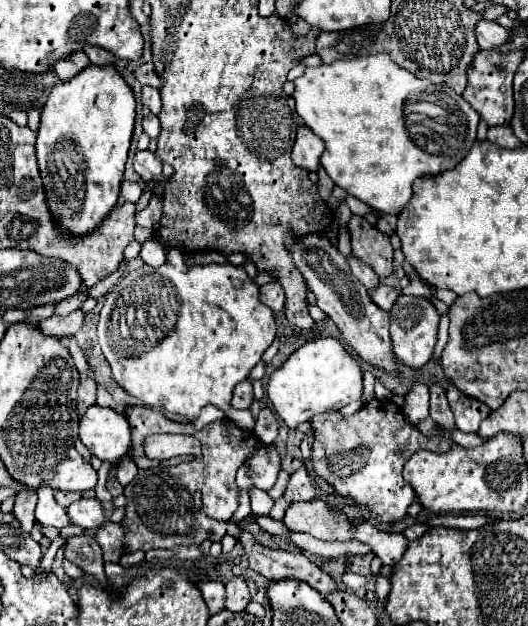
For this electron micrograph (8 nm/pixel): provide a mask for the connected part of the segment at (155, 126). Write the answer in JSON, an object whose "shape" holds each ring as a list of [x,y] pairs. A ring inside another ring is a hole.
{"shape":[[[147,114],[143,118],[143,132],[149,134],[149,138],[159,138],[159,134],[161,134],[161,122],[159,122],[159,118],[153,116],[153,114]]]}

